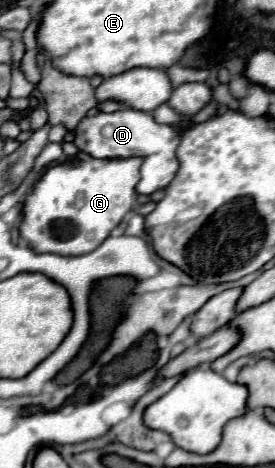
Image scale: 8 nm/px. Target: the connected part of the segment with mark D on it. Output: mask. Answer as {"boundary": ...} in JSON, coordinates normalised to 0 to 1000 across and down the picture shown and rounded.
{"boundary":[[[451,231],[407,244],[335,244],[313,248],[284,274],[269,278],[276,295],[269,308],[284,321],[327,329],[335,338],[356,342],[451,342],[480,333],[509,333],[524,346],[509,355],[509,389],[495,393],[502,415],[553,415],[582,402],[604,402],[625,380],[647,368],[647,338],[640,338],[640,316],[655,308],[655,286],[611,269],[611,265],[575,265],[545,239],[509,239],[487,231]]]}

